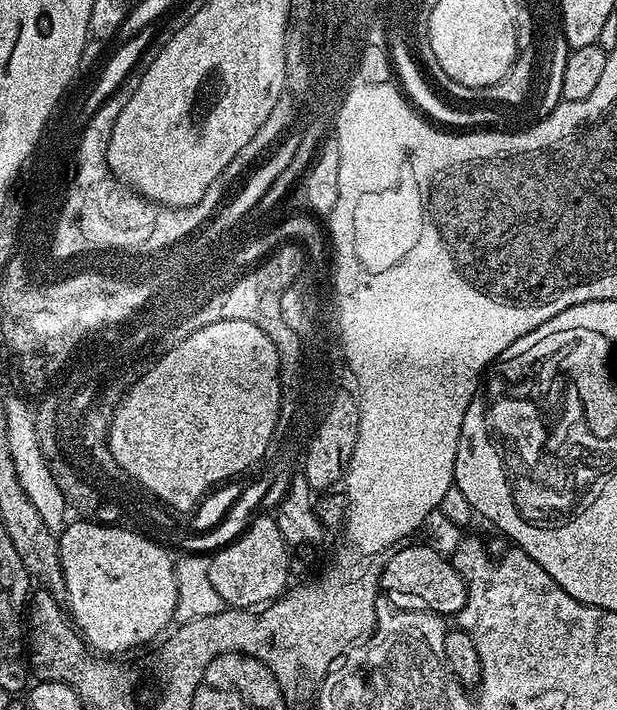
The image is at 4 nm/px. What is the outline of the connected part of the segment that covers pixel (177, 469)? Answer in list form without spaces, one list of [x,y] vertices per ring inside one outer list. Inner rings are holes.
[[[237,320],[214,322],[214,326],[208,327],[207,331],[196,332],[191,339],[186,340],[186,343],[176,346],[176,351],[164,360],[160,368],[156,368],[148,379],[143,380],[143,383],[135,388],[132,396],[136,396],[136,400],[144,400],[144,412],[120,412],[113,429],[113,449],[121,464],[135,473],[140,480],[144,480],[150,488],[164,496],[164,505],[168,505],[177,513],[188,512],[215,484],[220,484],[223,480],[246,471],[251,464],[265,459],[273,427],[279,418],[280,395],[280,355],[274,342],[270,342],[268,335],[258,330],[254,322],[238,322]]]

